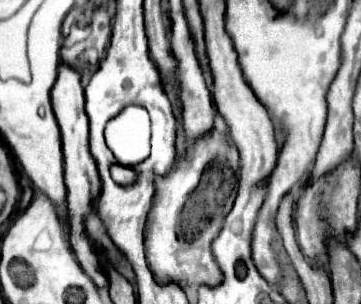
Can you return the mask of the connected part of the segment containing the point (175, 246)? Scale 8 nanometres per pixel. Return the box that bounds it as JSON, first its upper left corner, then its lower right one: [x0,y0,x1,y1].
[144,117,240,287]

